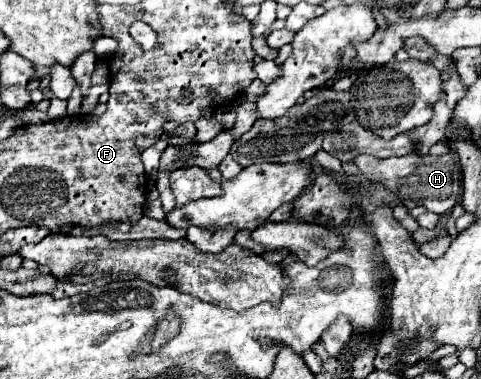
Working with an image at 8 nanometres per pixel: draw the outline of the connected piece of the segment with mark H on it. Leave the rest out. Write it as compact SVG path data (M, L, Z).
M450 150L444 156L418 156L408 154L404 158L374 158L374 156L356 156L352 160L364 176L368 176L374 182L386 184L406 208L424 206L430 212L446 214L450 208L454 208L460 202L462 194L462 166L458 164L458 156L454 150Z

